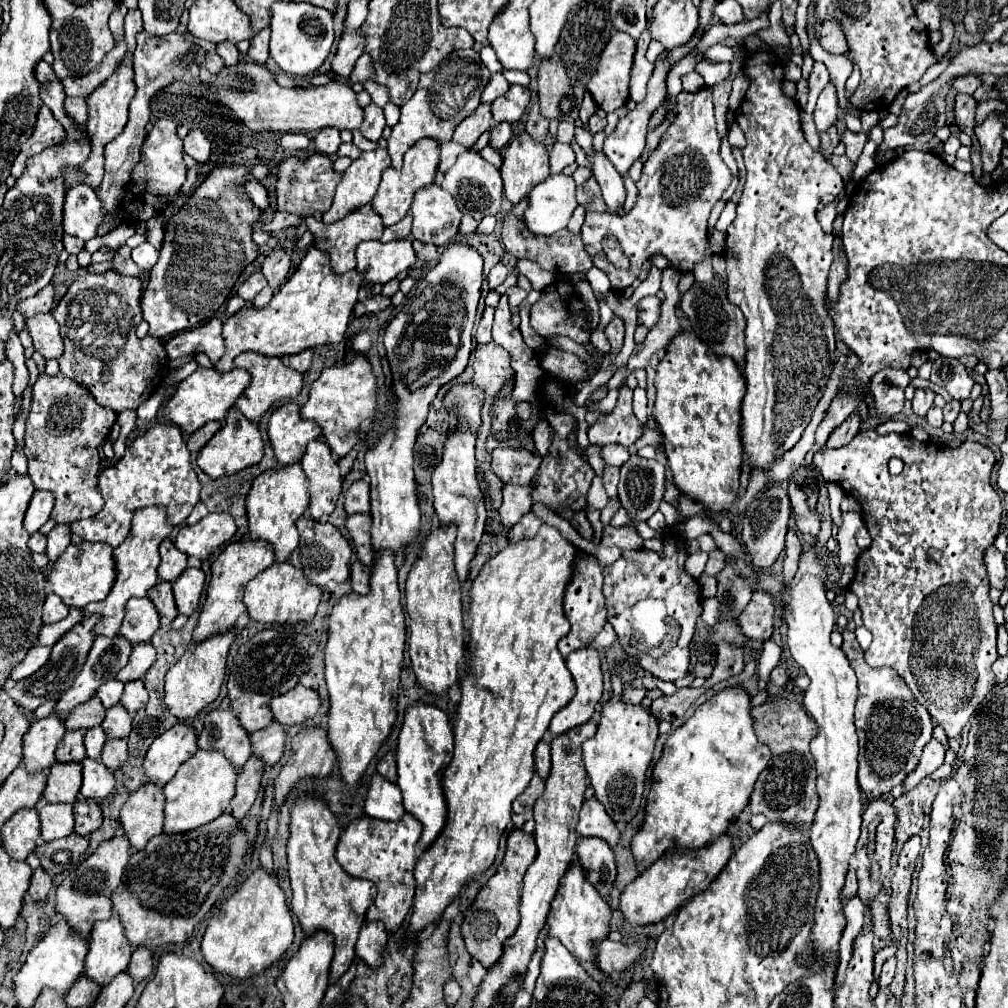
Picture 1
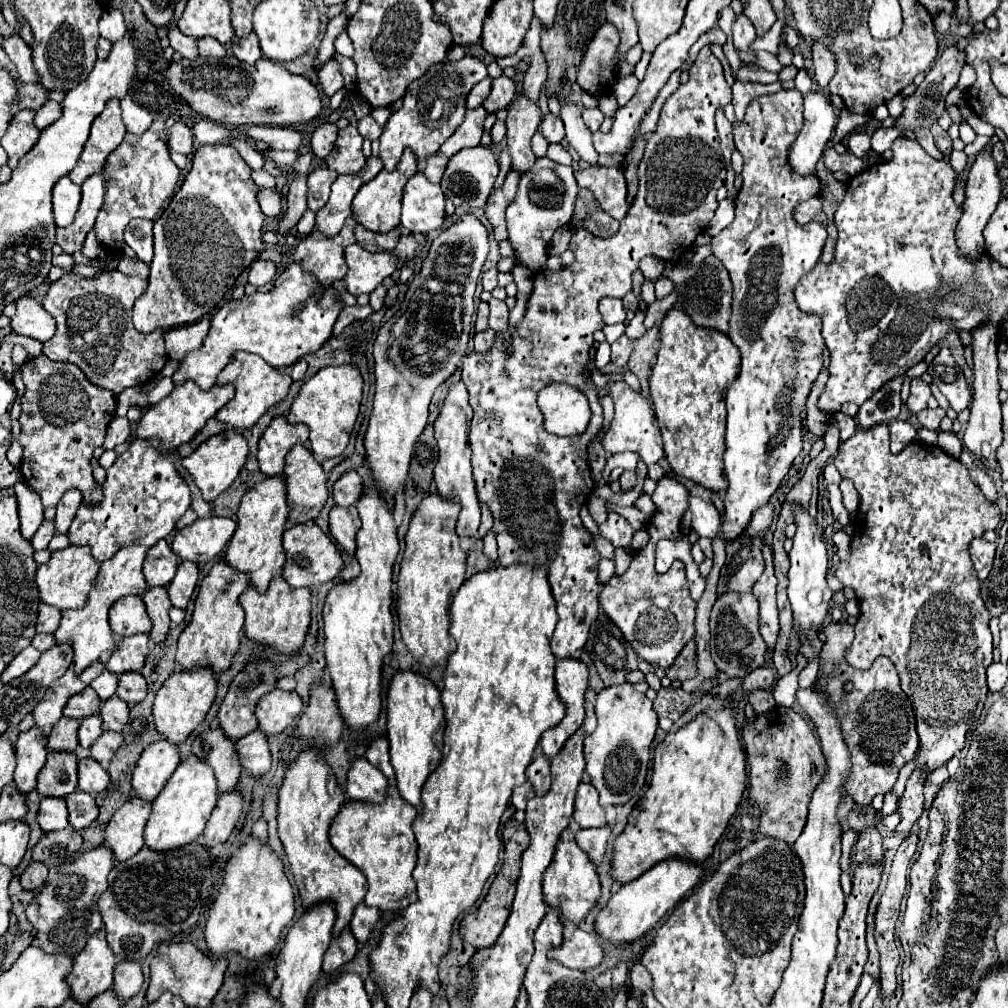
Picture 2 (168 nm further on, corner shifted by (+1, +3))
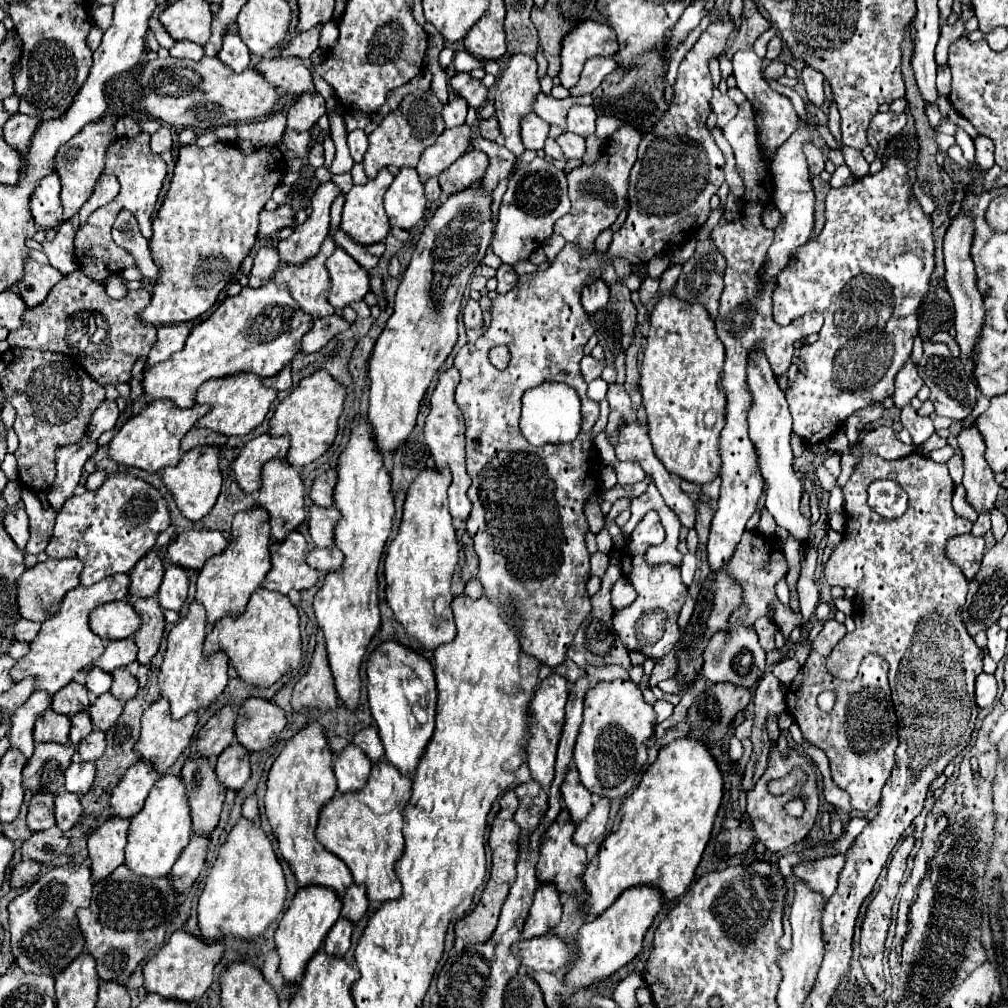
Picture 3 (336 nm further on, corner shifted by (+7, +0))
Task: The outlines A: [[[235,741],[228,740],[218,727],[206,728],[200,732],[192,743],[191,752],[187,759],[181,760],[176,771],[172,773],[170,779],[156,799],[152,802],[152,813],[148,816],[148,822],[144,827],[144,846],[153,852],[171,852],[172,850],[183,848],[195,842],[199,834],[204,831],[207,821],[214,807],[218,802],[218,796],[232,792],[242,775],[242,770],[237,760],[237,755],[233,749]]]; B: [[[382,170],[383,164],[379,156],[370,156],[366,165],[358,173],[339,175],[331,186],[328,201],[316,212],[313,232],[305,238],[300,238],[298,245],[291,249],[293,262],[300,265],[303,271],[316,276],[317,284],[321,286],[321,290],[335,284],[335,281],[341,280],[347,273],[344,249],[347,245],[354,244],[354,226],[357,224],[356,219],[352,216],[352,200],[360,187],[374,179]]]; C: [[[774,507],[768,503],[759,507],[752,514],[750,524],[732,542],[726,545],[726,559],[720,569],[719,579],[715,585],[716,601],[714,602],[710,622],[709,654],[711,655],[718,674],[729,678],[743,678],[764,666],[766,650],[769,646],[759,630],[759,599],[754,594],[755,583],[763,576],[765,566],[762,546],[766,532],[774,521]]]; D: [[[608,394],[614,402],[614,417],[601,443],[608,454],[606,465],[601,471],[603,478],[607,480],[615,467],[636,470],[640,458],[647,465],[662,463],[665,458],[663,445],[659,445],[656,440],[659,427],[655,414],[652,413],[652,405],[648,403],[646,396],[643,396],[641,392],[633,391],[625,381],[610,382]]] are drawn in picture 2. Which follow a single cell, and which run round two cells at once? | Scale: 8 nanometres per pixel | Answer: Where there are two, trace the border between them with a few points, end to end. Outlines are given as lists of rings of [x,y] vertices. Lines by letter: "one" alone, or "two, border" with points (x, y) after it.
A: two, border (191, 755), (202, 760), (212, 771), (216, 781), (217, 796)
B: two, border (351, 216), (343, 223), (340, 230), (334, 236), (326, 236), (318, 231), (313, 232)
C: two, border (753, 592), (729, 591), (717, 597)
D: two, border (608, 455), (622, 451), (635, 451), (641, 457)

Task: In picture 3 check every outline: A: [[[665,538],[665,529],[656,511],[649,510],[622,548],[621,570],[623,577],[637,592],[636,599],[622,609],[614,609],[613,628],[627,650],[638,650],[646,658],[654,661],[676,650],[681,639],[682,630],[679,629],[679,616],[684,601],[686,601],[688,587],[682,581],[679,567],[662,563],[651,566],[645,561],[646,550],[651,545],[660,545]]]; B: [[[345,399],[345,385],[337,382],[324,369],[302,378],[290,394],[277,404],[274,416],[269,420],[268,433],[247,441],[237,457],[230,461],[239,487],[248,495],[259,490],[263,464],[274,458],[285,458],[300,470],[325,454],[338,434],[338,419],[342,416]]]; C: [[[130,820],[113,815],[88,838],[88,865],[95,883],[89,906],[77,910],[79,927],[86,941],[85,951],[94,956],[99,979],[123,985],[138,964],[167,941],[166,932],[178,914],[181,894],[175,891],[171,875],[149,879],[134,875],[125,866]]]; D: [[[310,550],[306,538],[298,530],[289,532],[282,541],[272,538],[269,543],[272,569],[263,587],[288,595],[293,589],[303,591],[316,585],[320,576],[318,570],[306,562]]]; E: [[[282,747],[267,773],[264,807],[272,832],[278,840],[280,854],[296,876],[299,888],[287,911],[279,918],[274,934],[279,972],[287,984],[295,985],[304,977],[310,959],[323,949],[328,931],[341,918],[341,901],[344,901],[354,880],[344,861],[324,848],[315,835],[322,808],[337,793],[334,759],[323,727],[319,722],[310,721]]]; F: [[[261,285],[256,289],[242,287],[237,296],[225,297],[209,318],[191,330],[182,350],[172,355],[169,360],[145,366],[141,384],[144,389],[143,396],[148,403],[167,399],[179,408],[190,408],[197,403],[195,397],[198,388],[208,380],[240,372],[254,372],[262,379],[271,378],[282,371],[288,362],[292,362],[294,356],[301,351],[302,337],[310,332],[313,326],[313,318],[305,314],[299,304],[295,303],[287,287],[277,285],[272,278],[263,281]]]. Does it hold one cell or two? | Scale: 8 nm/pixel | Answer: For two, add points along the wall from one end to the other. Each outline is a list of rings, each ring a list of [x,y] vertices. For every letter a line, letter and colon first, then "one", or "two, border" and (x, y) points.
A: one
B: two, border (268, 433), (274, 436), (287, 434), (290, 437), (285, 457)
C: two, border (124, 863), (122, 862), (110, 873), (95, 881)
D: one
E: two, border (299, 888), (306, 885), (324, 885), (329, 887), (341, 900)
F: one

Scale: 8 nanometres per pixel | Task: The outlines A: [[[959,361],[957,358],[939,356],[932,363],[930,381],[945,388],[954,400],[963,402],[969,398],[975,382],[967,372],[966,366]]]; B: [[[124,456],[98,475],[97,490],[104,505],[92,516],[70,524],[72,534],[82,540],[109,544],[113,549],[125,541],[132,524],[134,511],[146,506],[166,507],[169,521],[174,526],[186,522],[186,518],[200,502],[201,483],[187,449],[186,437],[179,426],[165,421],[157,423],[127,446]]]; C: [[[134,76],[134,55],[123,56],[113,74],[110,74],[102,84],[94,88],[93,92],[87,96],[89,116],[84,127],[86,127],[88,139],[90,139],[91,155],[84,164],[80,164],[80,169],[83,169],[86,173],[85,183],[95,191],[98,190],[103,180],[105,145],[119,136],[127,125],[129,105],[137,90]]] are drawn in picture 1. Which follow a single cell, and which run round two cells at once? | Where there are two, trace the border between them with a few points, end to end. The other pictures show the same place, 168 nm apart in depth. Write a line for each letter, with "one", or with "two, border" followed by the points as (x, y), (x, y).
A: one
B: one
C: one

